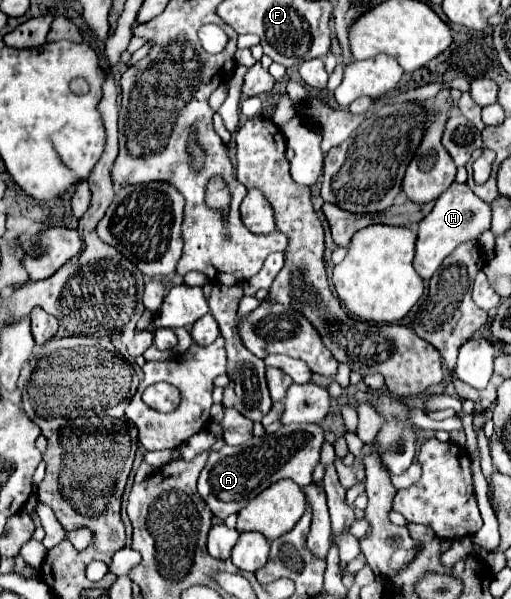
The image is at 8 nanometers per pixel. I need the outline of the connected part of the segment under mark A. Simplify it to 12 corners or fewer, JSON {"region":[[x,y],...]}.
{"region":[[315,423],[209,451],[199,495],[225,521],[279,479],[313,481]]}

